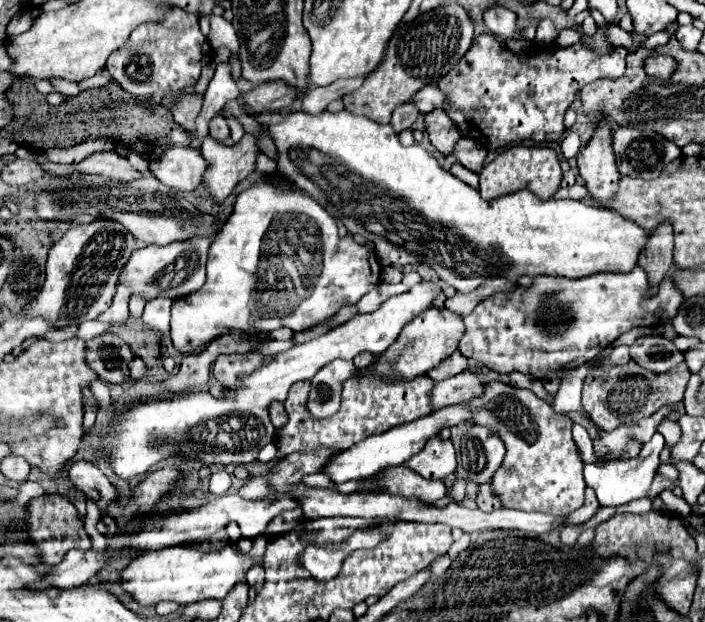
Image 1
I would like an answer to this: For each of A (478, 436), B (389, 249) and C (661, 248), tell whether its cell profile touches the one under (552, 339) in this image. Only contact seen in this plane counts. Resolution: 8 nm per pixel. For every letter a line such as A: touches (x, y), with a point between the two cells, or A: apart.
A: apart
B: touches (584, 276)
C: touches (649, 279)

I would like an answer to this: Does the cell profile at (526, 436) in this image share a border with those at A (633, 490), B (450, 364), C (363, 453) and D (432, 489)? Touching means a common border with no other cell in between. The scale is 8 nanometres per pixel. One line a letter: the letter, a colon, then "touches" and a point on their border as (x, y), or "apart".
A: touches (583, 475)
B: apart
C: touches (470, 411)
D: apart

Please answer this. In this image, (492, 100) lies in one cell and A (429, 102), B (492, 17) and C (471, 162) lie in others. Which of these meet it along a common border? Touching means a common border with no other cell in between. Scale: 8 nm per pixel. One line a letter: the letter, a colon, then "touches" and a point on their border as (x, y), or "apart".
A: touches (444, 94)
B: touches (496, 37)
C: touches (476, 140)

